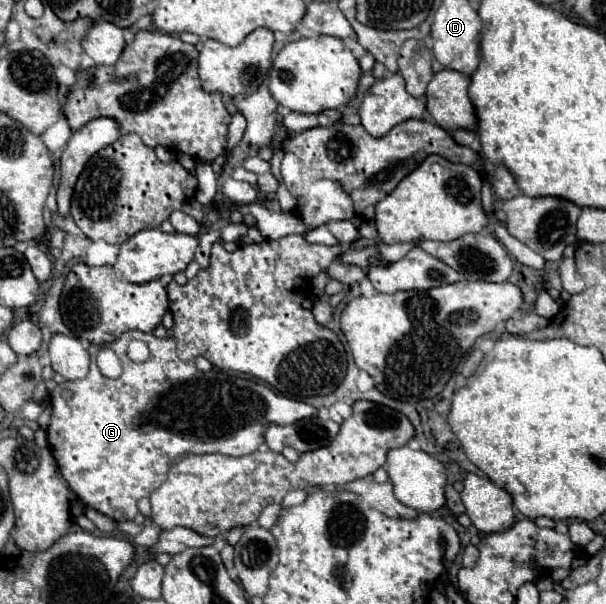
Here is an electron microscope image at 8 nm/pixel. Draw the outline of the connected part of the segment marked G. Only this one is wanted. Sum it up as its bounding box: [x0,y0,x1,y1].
[48,330,316,522]

